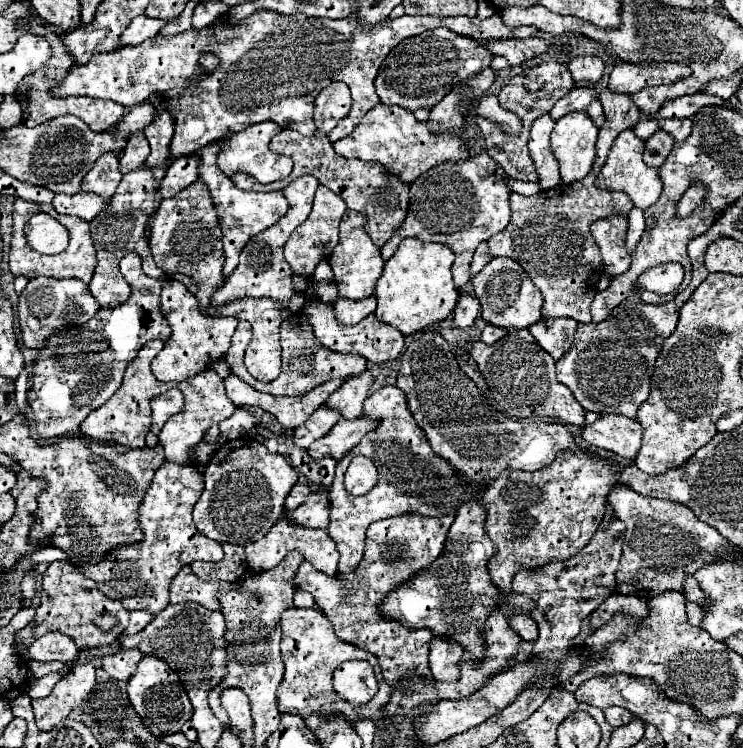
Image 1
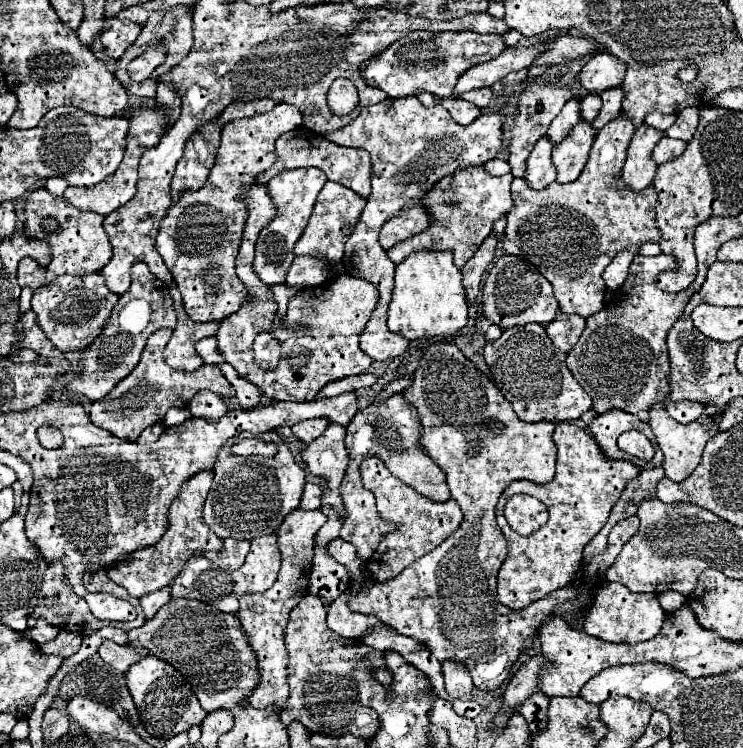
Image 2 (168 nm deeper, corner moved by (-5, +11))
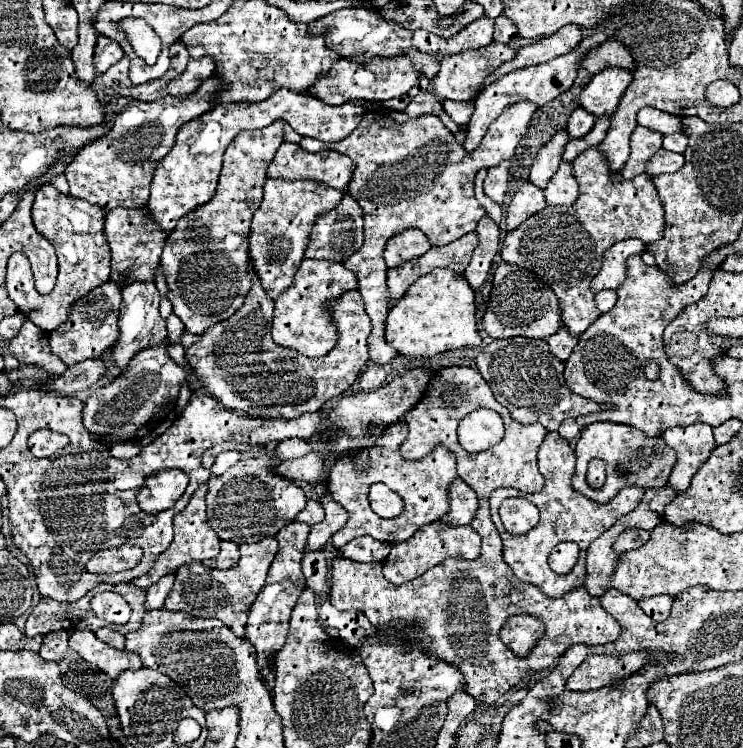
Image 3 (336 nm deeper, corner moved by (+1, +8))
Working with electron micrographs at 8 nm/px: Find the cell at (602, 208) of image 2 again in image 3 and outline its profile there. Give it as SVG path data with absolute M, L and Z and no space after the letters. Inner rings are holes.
M587 148L581 152L581 156L573 160L573 168L579 184L577 200L561 210L533 214L519 228L509 230L501 246L501 258L535 272L547 282L559 298L563 324L573 336L579 336L601 316L589 282L601 268L603 252L611 244L627 238L639 238L645 244L653 244L661 240L665 222L663 206L647 174L625 180L609 168L609 162L599 148Z

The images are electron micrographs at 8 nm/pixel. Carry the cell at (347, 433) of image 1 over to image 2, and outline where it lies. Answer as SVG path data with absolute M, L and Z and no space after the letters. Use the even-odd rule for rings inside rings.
M329 425L319 439L315 439L301 451L301 461L307 465L311 475L323 477L327 481L323 505L333 507L339 515L339 521L343 521L347 517L347 511L343 507L339 485L349 461L345 449L345 427Z

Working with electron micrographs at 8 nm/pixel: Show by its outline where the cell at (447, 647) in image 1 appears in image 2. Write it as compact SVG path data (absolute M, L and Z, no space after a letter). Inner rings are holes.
M443 661L443 677L445 677L445 691L451 699L467 697L473 689L471 675L463 665L455 665L453 661Z

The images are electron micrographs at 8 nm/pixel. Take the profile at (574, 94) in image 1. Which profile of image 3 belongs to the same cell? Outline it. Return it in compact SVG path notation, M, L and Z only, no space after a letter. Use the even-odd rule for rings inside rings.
M561 128L549 138L549 142L545 142L539 148L539 152L533 160L533 166L531 166L531 174L529 174L529 180L533 184L537 184L539 188L545 188L547 180L553 176L553 172L557 170L557 166L561 162L561 152L567 142L569 142L569 134L565 128Z

